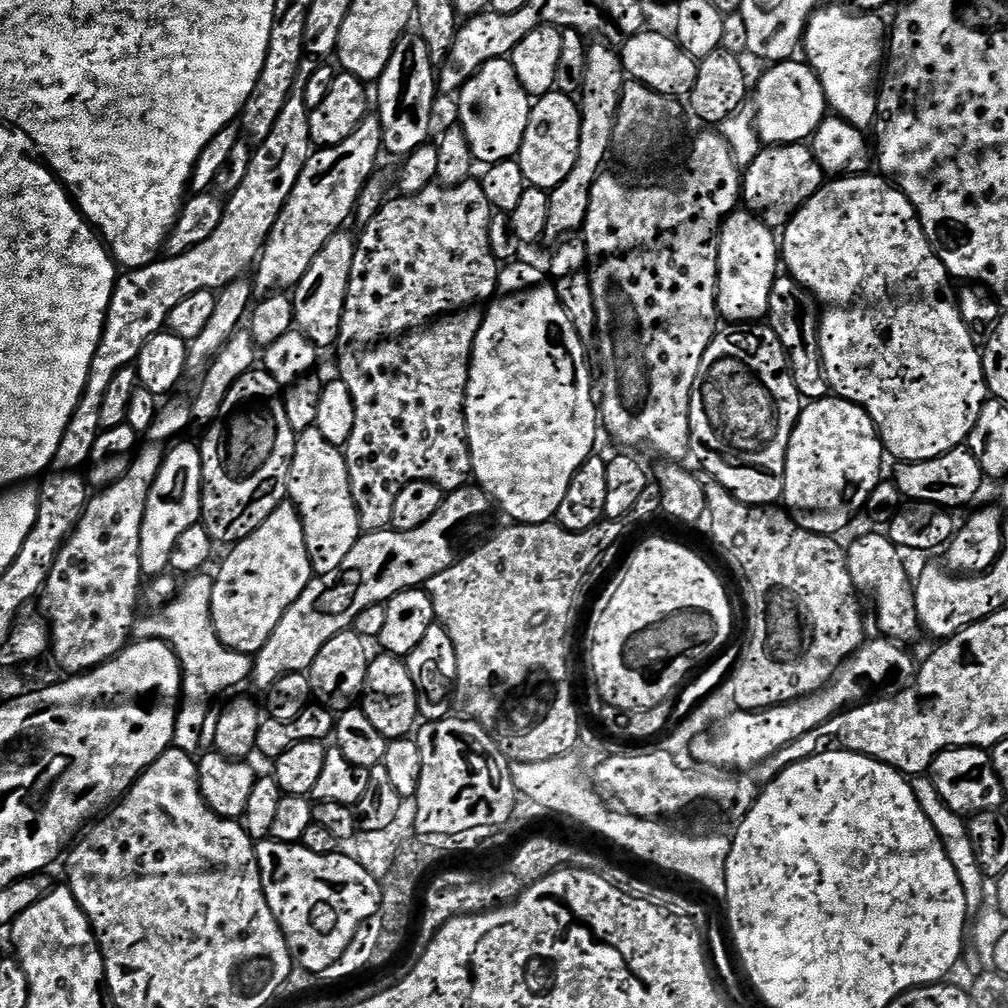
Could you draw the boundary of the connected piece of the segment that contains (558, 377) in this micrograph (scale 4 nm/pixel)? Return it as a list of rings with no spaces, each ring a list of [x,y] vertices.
[[[551,283],[536,284],[533,288],[520,288],[509,296],[502,296],[484,313],[484,321],[474,342],[472,365],[468,371],[464,413],[468,427],[468,449],[472,452],[472,476],[475,483],[494,501],[495,507],[497,504],[509,516],[507,518],[509,521],[518,524],[546,524],[556,520],[556,511],[558,506],[562,506],[562,498],[566,498],[566,490],[570,490],[574,474],[578,474],[580,467],[586,463],[589,456],[593,455],[595,449],[592,447],[596,444],[596,427],[598,429],[601,427],[602,420],[598,415],[597,397],[596,400],[592,397],[592,368],[588,365],[587,354],[584,353],[585,341],[576,329],[570,314],[562,306],[560,296]]]

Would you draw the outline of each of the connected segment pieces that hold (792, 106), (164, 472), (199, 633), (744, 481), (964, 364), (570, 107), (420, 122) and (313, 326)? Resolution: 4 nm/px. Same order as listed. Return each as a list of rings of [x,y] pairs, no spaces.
[[[800,58],[781,60],[769,68],[772,69],[761,78],[760,86],[754,90],[756,128],[761,141],[768,146],[811,141],[812,135],[830,112],[827,94],[816,71]]]
[[[177,443],[167,449],[164,464],[146,502],[140,535],[140,565],[144,576],[155,578],[172,568],[172,555],[186,530],[201,523],[204,511],[204,453],[192,444]]]
[[[200,574],[193,575],[171,602],[151,613],[150,618],[141,619],[136,627],[139,637],[168,643],[179,658],[182,697],[179,714],[176,715],[173,745],[192,755],[201,751],[204,728],[207,722],[209,725],[211,717],[209,704],[222,692],[240,685],[244,680],[246,682],[252,675],[254,663],[249,653],[234,651],[221,643],[212,618],[215,581],[210,578],[203,580],[202,577]]]
[[[764,322],[751,324],[732,324],[724,326],[716,333],[716,337],[710,342],[710,346],[704,355],[704,361],[700,367],[702,379],[699,381],[698,390],[693,392],[690,402],[690,430],[693,441],[704,447],[704,469],[707,475],[712,476],[726,490],[734,494],[734,498],[740,504],[759,504],[761,506],[776,506],[784,499],[784,475],[786,474],[787,448],[790,446],[791,435],[794,434],[795,426],[799,422],[802,409],[802,397],[798,386],[792,377],[792,366],[788,362],[788,351],[782,346],[778,334]]]
[[[844,174],[839,178],[829,179],[792,215],[792,219],[782,229],[782,264],[787,275],[807,288],[823,307],[824,304],[828,307],[828,313],[819,317],[818,327],[820,353],[824,359],[824,373],[829,389],[837,397],[856,403],[868,412],[876,424],[885,453],[889,457],[897,456],[895,459],[900,462],[938,458],[967,441],[978,422],[978,414],[982,414],[982,406],[990,398],[988,383],[984,377],[984,358],[978,344],[976,348],[977,337],[960,313],[960,305],[957,304],[954,287],[952,288],[953,281],[946,266],[938,258],[932,241],[925,234],[915,206],[908,201],[906,193],[901,192],[895,183],[889,182],[883,175],[868,175]]]
[[[553,90],[532,105],[518,161],[527,183],[534,188],[551,190],[574,170],[580,157],[580,105],[571,95]]]
[[[405,34],[396,44],[396,53],[378,81],[380,109],[378,115],[384,130],[384,148],[399,158],[406,158],[432,137],[432,111],[438,95],[438,68],[432,64],[430,50],[420,34]]]
[[[348,230],[335,232],[294,289],[295,327],[304,333],[317,349],[324,350],[331,344],[333,347],[340,339],[340,327],[344,317],[357,243],[357,237],[351,236]]]

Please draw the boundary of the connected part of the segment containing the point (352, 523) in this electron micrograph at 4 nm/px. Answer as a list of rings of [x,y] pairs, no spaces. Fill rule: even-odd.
[[[311,426],[299,433],[288,494],[304,527],[313,573],[325,576],[338,570],[338,566],[346,562],[346,554],[360,541],[360,512],[352,493],[347,455],[331,444],[320,428]]]

